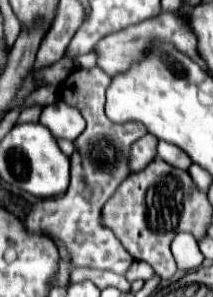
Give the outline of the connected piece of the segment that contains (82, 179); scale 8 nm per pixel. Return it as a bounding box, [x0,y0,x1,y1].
[26,67,146,275]

